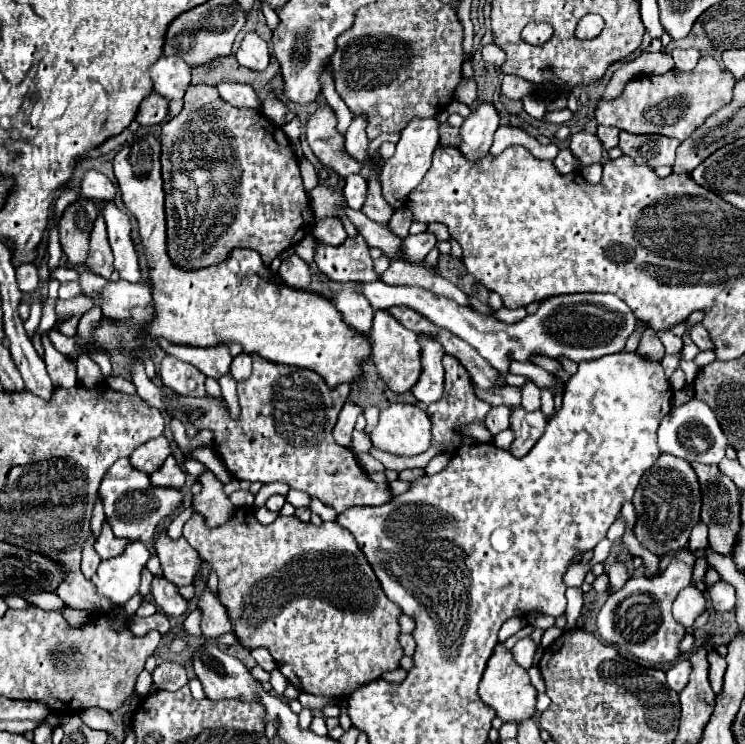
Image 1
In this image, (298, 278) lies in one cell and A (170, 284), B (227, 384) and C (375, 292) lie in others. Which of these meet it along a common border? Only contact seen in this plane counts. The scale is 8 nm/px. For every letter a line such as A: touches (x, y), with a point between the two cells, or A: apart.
A: touches (288, 284)
B: apart
C: apart

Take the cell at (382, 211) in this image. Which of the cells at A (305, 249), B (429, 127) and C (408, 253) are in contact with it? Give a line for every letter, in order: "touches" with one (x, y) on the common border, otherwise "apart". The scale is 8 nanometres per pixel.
A: apart
B: touches (384, 197)
C: apart

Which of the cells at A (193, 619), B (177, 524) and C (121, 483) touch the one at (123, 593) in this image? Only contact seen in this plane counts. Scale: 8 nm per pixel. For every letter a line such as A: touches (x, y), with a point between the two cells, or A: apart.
A: apart
B: apart
C: touches (145, 545)

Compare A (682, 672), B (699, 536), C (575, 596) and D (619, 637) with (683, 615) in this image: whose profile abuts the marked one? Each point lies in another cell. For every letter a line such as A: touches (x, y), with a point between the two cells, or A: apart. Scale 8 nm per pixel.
A: apart
B: apart
C: apart
D: touches (671, 609)

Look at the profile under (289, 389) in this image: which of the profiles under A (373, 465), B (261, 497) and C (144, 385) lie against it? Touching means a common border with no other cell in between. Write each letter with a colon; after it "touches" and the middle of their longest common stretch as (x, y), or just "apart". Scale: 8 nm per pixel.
A: touches (360, 464)
B: touches (278, 481)
C: touches (163, 396)

